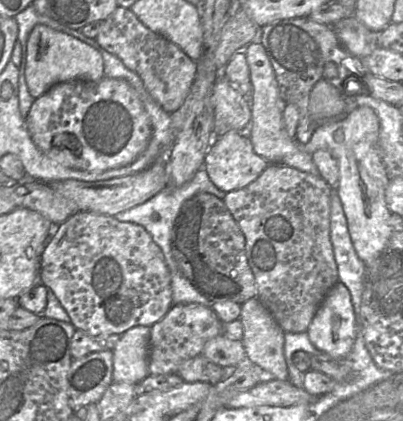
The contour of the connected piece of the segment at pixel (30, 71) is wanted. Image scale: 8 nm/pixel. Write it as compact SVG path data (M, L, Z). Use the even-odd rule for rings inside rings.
M44 24L34 26L27 40L25 66L25 81L33 98L40 97L61 82L76 79L98 81L103 77L103 59L95 48Z

